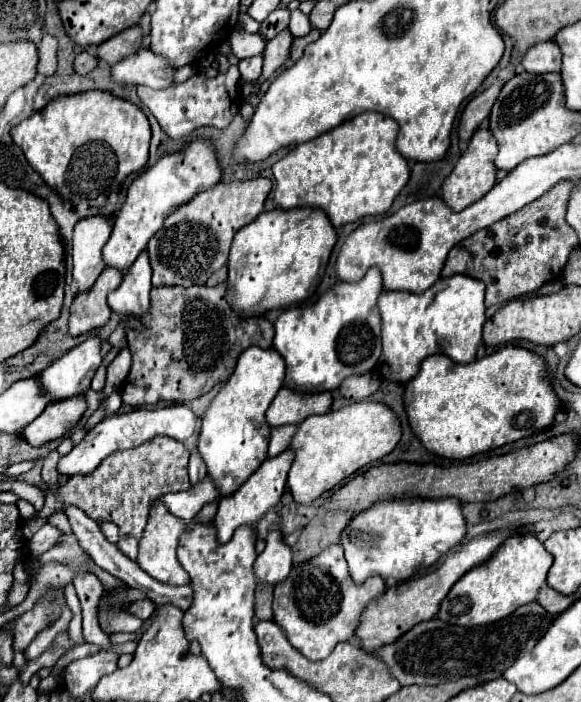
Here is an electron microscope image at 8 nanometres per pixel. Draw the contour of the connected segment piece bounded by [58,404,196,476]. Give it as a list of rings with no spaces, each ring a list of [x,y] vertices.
[[[174,404],[174,406],[154,408],[154,410],[136,408],[136,410],[130,410],[130,412],[112,414],[112,416],[106,416],[98,426],[94,426],[84,436],[84,440],[72,448],[72,452],[68,456],[60,458],[58,472],[66,474],[66,476],[90,474],[106,456],[110,456],[116,450],[136,448],[136,446],[140,446],[142,442],[146,442],[148,438],[154,438],[154,436],[170,436],[170,438],[176,438],[176,440],[184,442],[194,432],[196,432],[196,416],[186,404]]]

